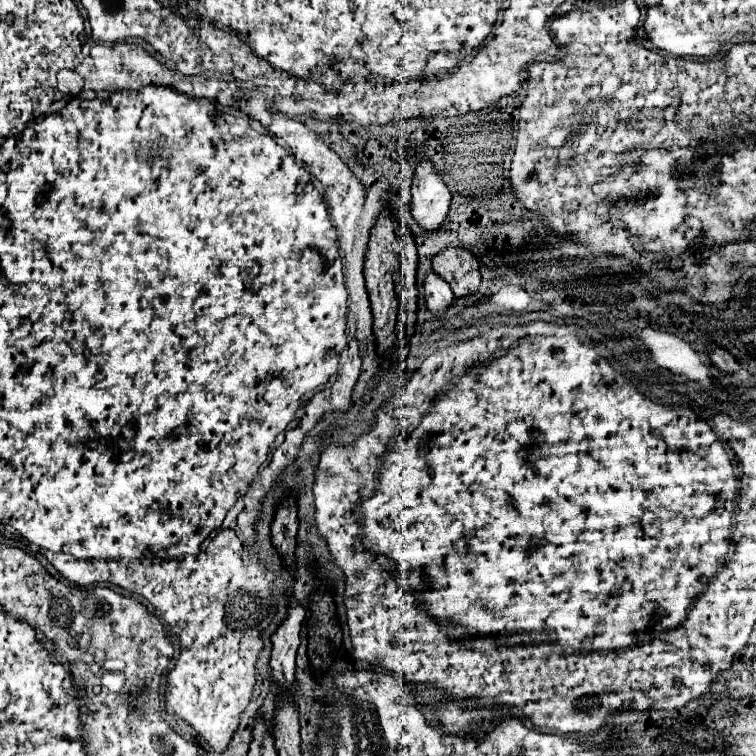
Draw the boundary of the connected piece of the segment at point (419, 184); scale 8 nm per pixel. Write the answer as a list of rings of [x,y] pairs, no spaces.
[[[421,158],[413,174],[413,216],[425,230],[435,230],[443,224],[451,204],[451,192],[433,166],[433,160]]]

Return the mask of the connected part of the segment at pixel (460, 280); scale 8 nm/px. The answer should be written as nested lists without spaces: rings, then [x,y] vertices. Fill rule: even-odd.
[[[447,246],[447,250],[433,258],[433,270],[449,282],[455,296],[467,296],[479,290],[479,262],[469,250]]]

